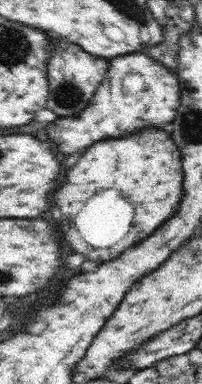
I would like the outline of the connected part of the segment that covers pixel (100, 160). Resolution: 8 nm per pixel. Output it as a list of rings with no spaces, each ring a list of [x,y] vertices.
[[[161,130],[161,152],[151,152],[153,150],[153,140],[145,138],[141,140],[141,132],[135,132],[125,138],[109,138],[93,144],[81,158],[79,162],[69,170],[65,182],[61,188],[55,192],[55,202],[61,210],[61,232],[69,246],[79,252],[83,246],[83,234],[77,228],[77,214],[87,206],[89,200],[99,196],[99,208],[101,212],[111,212],[105,210],[109,202],[113,200],[113,194],[107,198],[107,190],[119,192],[123,200],[127,200],[133,206],[133,220],[131,228],[127,234],[117,238],[111,248],[93,248],[97,250],[97,256],[93,260],[113,260],[117,258],[125,248],[131,244],[151,236],[163,222],[167,222],[171,216],[175,216],[175,210],[181,202],[183,196],[183,168],[181,168],[181,150],[175,146],[171,134]]]

